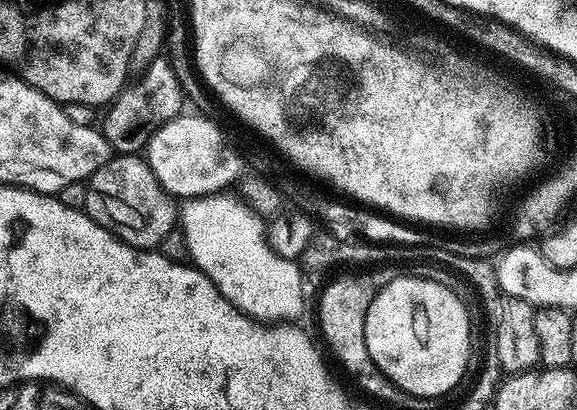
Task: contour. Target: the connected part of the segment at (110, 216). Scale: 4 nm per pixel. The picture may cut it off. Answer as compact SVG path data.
M113 155L88 178L83 210L120 241L135 249L155 250L178 225L178 205L140 155Z

